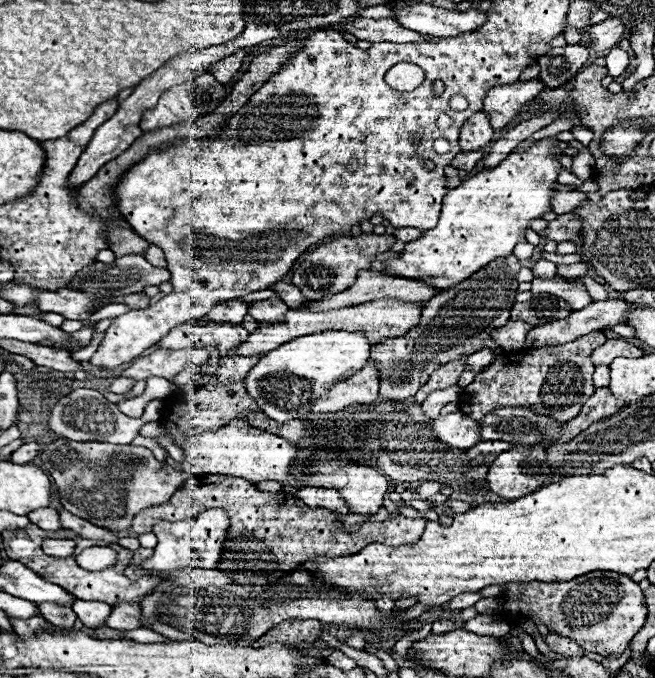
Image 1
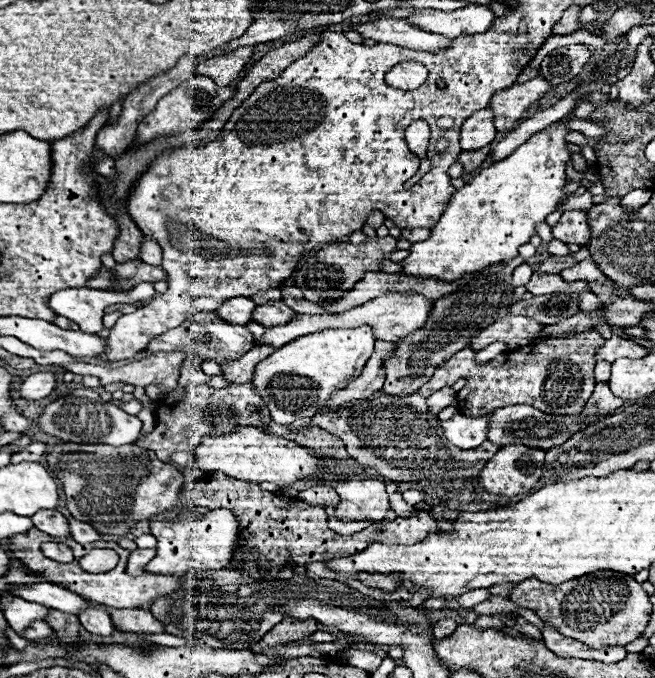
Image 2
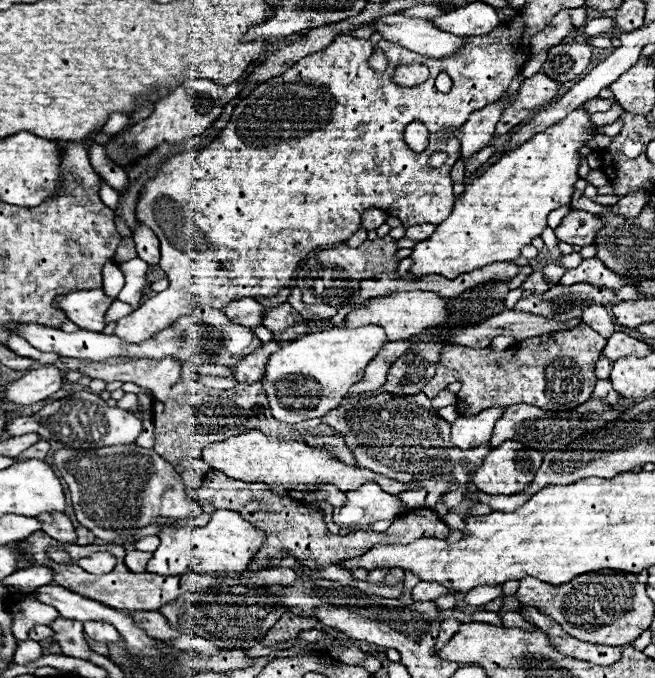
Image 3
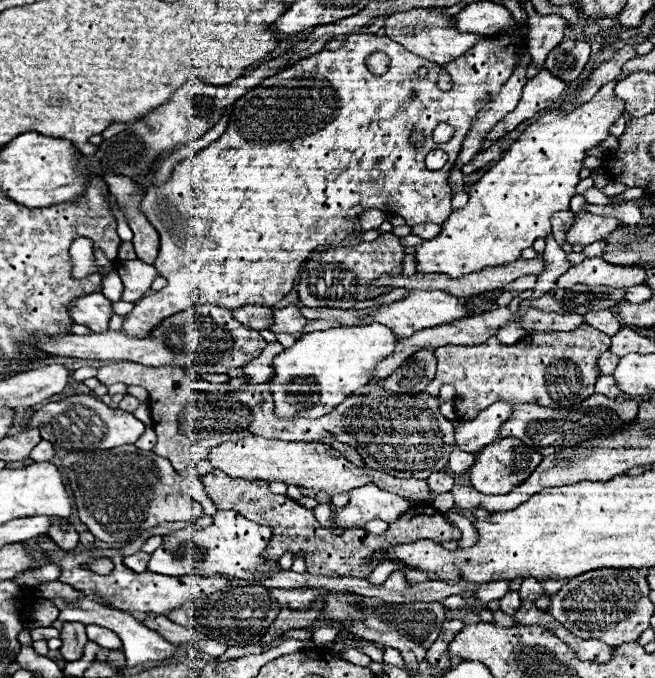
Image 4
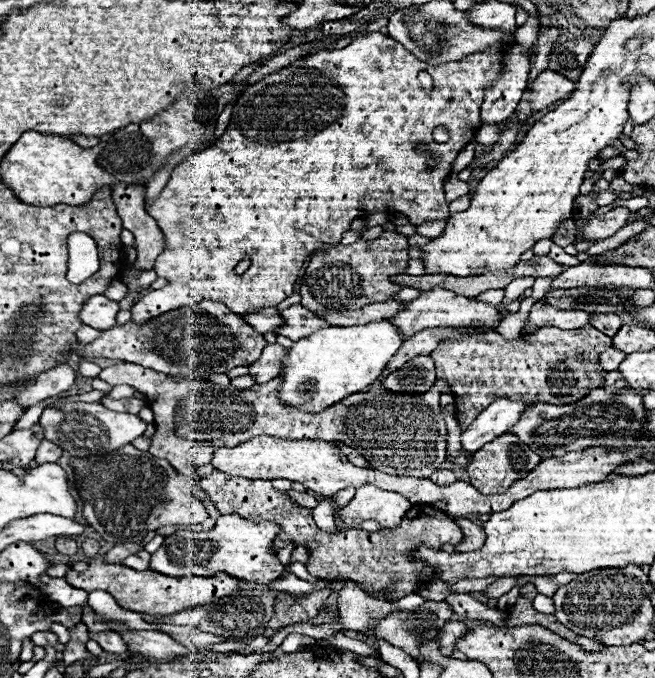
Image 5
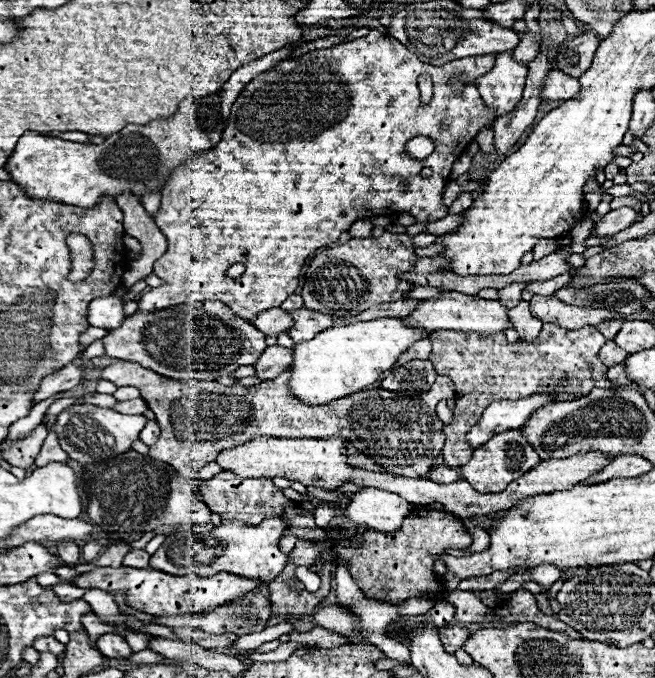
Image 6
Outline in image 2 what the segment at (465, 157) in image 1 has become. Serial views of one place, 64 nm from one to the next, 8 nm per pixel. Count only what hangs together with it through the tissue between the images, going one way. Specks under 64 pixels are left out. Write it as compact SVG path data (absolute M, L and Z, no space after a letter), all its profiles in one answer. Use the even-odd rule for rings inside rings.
M490 146L482 148L482 150L476 150L476 152L462 152L458 156L458 162L464 166L466 172L472 172L472 170L476 170L488 158L488 154L490 154Z

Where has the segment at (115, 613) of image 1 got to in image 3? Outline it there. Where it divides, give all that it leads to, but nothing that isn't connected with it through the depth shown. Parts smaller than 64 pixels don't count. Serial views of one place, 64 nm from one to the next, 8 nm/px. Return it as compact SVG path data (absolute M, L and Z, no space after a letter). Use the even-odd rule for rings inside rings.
M134 612L130 616L136 620L136 624L140 628L146 628L146 632L150 632L150 636L154 636L158 640L176 640L184 634L184 632L172 628L160 612Z

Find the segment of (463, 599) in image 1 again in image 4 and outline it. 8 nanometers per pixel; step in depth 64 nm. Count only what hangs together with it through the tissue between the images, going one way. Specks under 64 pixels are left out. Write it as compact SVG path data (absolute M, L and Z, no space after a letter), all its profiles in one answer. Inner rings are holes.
M500 580L500 582L482 584L482 586L476 590L476 598L480 600L480 604L490 602L490 600L500 600L500 598L508 592L508 584L510 584L510 580Z

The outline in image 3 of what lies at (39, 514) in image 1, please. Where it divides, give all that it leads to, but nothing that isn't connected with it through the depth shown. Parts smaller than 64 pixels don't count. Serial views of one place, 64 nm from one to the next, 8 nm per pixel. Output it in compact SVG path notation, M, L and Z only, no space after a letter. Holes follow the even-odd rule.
M46 512L46 514L40 514L38 520L42 522L42 530L48 536L52 536L54 540L66 542L66 544L76 544L76 532L74 532L74 526L66 514Z

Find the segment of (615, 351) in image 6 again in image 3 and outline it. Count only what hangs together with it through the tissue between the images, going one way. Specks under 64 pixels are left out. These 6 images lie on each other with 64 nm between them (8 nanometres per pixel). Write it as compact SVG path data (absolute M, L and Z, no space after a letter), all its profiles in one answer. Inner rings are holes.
M600 356L598 362L596 362L596 376L598 378L608 378L610 372L612 372L612 364L614 364L614 360L608 360L608 358Z

